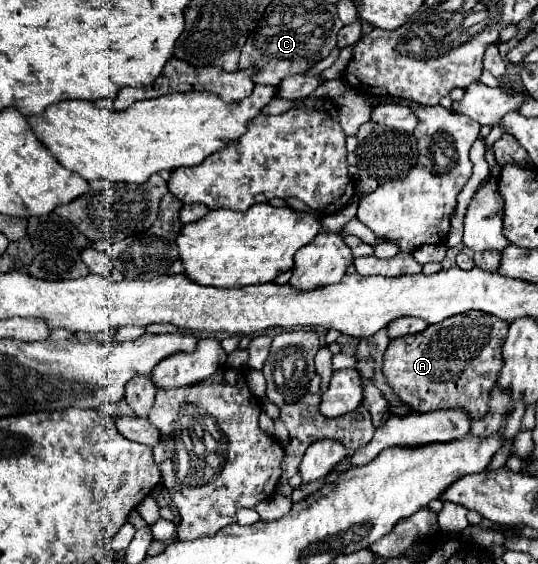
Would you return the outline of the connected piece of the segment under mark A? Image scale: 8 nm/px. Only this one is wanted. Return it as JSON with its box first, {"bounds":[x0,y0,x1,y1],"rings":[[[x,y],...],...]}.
{"bounds":[383,310,509,418],"rings":[[[473,310],[431,324],[421,334],[393,338],[383,358],[383,374],[397,394],[415,412],[469,410],[473,418],[489,412],[489,394],[503,366],[501,346],[509,324],[491,314]]]}

